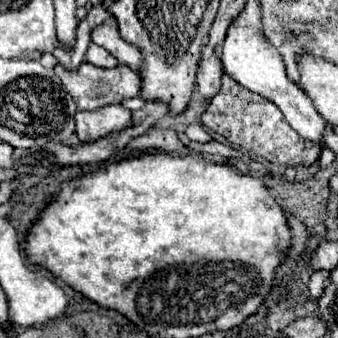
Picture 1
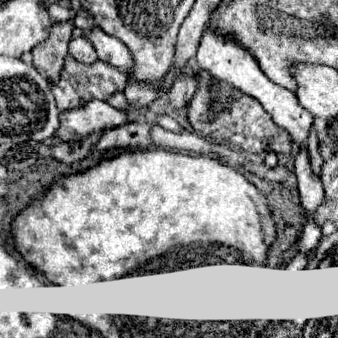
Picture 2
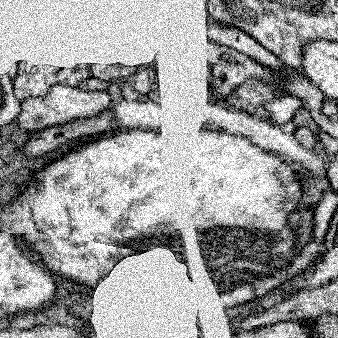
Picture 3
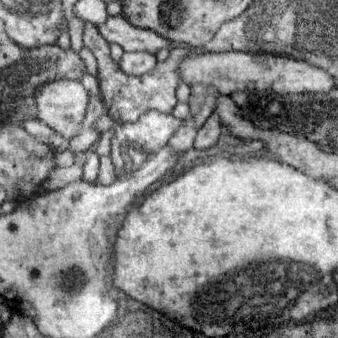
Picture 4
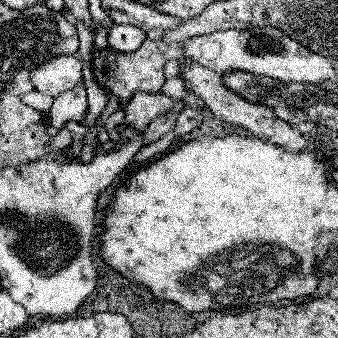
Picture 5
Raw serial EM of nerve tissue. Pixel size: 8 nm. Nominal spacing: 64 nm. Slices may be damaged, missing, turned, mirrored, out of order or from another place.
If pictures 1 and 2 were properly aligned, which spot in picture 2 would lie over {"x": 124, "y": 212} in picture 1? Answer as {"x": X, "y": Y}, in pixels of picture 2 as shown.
{"x": 103, "y": 209}

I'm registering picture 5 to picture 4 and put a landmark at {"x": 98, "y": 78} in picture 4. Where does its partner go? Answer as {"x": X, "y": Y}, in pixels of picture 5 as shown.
{"x": 88, "y": 50}

